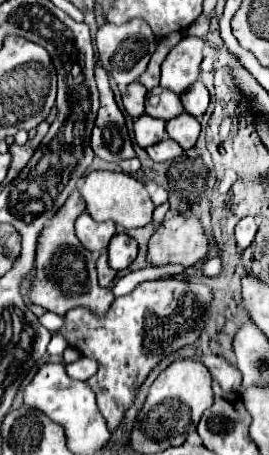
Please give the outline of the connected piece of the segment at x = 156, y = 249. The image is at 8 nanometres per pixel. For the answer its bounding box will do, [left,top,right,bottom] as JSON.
[147,215,209,265]

